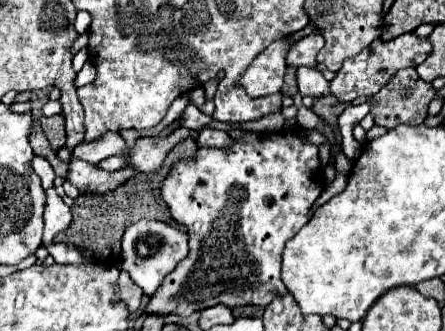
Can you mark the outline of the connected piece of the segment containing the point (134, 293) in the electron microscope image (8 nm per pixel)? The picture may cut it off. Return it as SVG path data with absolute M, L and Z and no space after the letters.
M121 271L121 275L119 275L119 299L127 303L129 311L135 311L139 307L141 297L143 297L143 291L139 289L139 285L135 285L131 281L131 277L125 271Z

